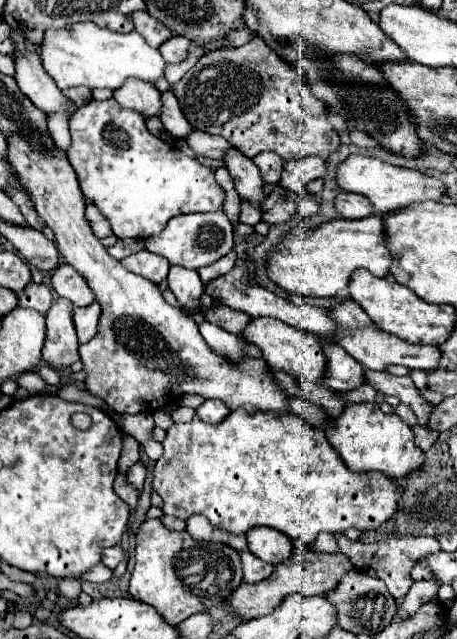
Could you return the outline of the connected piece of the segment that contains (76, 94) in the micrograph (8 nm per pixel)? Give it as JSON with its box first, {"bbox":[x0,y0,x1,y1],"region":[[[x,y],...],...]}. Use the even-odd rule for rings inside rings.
{"bbox":[64,88,92,106],"region":[[[68,88],[64,92],[76,106],[84,106],[92,98],[92,92],[88,88]]]}

